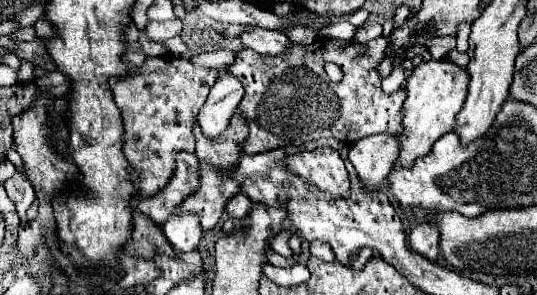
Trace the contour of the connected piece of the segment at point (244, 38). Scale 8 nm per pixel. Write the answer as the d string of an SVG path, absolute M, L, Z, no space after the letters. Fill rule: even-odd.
M248 29L240 35L240 41L244 47L250 47L260 55L284 53L292 45L282 31L270 31L270 29Z

